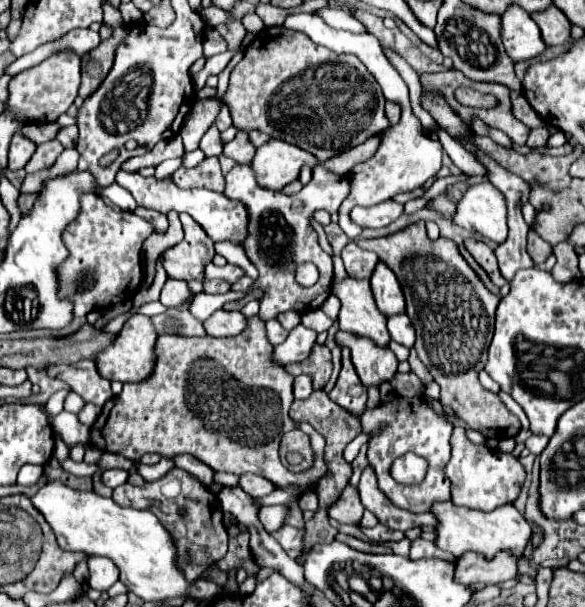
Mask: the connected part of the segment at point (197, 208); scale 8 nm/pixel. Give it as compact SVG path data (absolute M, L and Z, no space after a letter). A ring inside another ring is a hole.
M122 169L116 173L116 183L122 185L124 189L128 189L140 207L156 209L160 213L168 213L170 209L174 209L178 213L188 213L208 233L208 237L214 243L230 241L234 245L244 247L246 233L248 233L248 229L246 229L246 217L248 215L246 215L246 205L242 205L240 201L230 201L226 195L214 193L210 189L188 189L188 191L182 191L168 179L142 177L138 173L128 173L128 171L122 171Z

